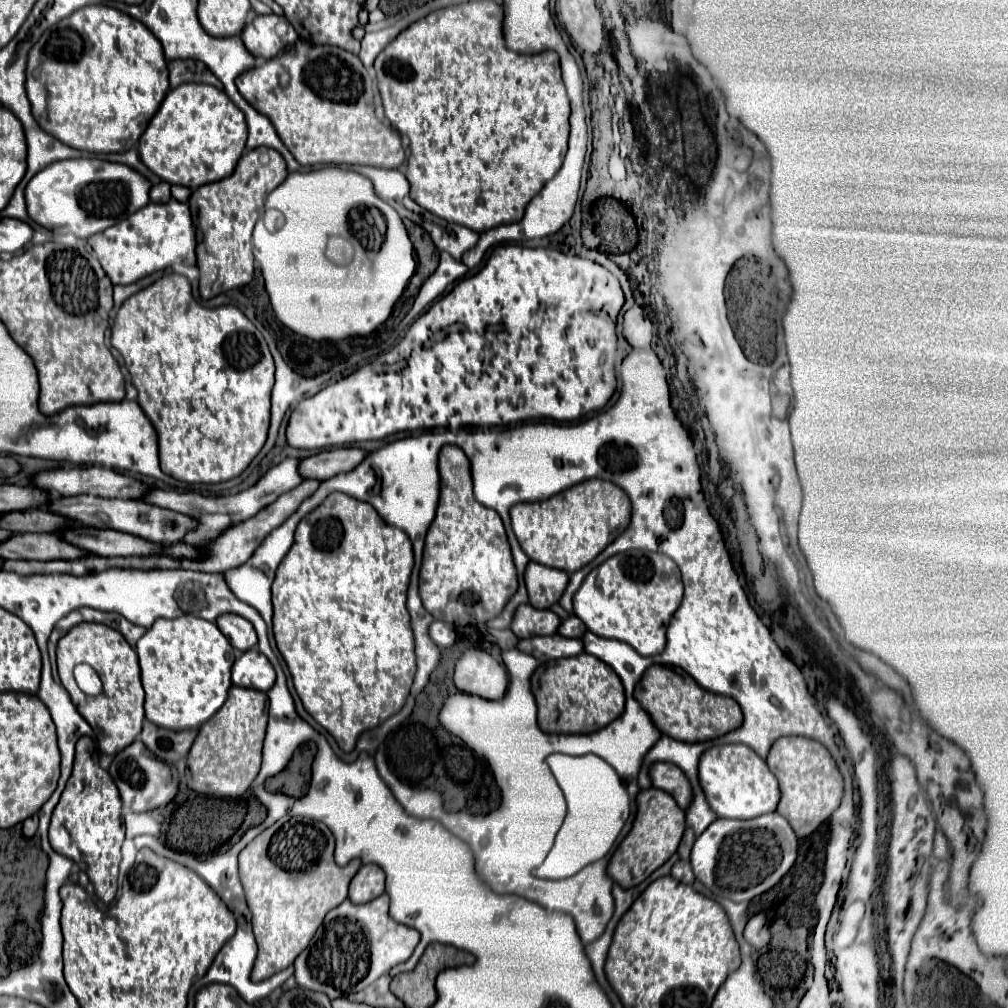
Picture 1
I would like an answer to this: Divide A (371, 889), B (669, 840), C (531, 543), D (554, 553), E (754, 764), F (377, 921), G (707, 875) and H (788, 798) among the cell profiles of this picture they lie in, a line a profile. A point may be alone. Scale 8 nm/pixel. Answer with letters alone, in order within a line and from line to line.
A
B
C D
E
F
G
H

